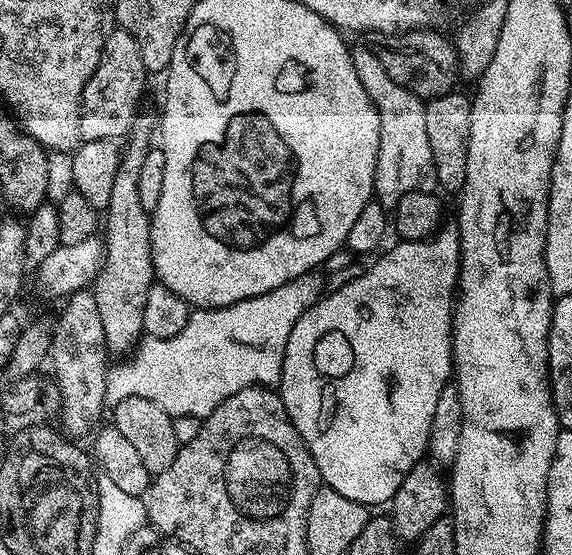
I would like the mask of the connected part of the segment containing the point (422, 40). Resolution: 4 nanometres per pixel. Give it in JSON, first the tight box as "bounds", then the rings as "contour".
{"bounds":[371,28,458,100],"contour":[[[415,28],[412,32],[375,32],[371,40],[374,54],[379,62],[383,62],[383,70],[387,70],[399,86],[411,90],[420,100],[434,100],[458,87],[457,51],[449,36],[440,36],[433,28]]]}

